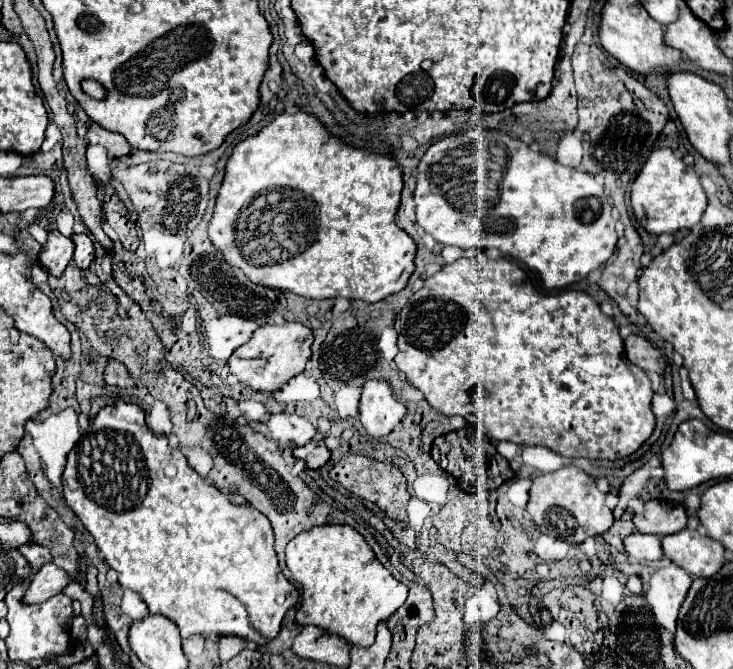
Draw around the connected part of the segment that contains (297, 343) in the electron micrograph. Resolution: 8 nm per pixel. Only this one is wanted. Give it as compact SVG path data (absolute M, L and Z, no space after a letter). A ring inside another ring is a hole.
M302 323L262 325L254 331L252 339L246 345L238 347L232 353L232 357L228 359L230 373L238 375L238 379L244 385L248 385L256 391L268 391L268 393L280 391L292 377L296 377L298 373L304 371L304 365L312 355L312 351L310 351L312 341L314 341L312 331ZM268 381L270 381L270 387L268 387Z

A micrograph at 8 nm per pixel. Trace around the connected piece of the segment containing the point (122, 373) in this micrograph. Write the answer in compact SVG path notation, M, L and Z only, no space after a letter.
M110 359L108 365L106 365L106 371L104 371L104 379L108 385L114 385L114 387L134 387L134 379L130 377L130 373L126 371L126 367L122 363L118 363L116 359Z

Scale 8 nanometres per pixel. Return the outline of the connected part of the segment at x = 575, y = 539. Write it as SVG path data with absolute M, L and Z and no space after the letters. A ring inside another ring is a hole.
M566 465L558 471L536 475L530 487L530 501L526 511L542 533L566 539L570 543L582 543L590 535L602 535L612 523L614 515L604 503L604 493L596 487L596 479L586 475L576 465Z

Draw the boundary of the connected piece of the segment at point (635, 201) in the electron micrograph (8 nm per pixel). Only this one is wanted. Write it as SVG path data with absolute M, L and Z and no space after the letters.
M668 147L652 151L652 155L648 157L642 171L632 183L630 199L632 199L632 209L636 219L648 233L654 235L674 233L678 229L692 229L700 221L708 201L694 167L686 165Z

